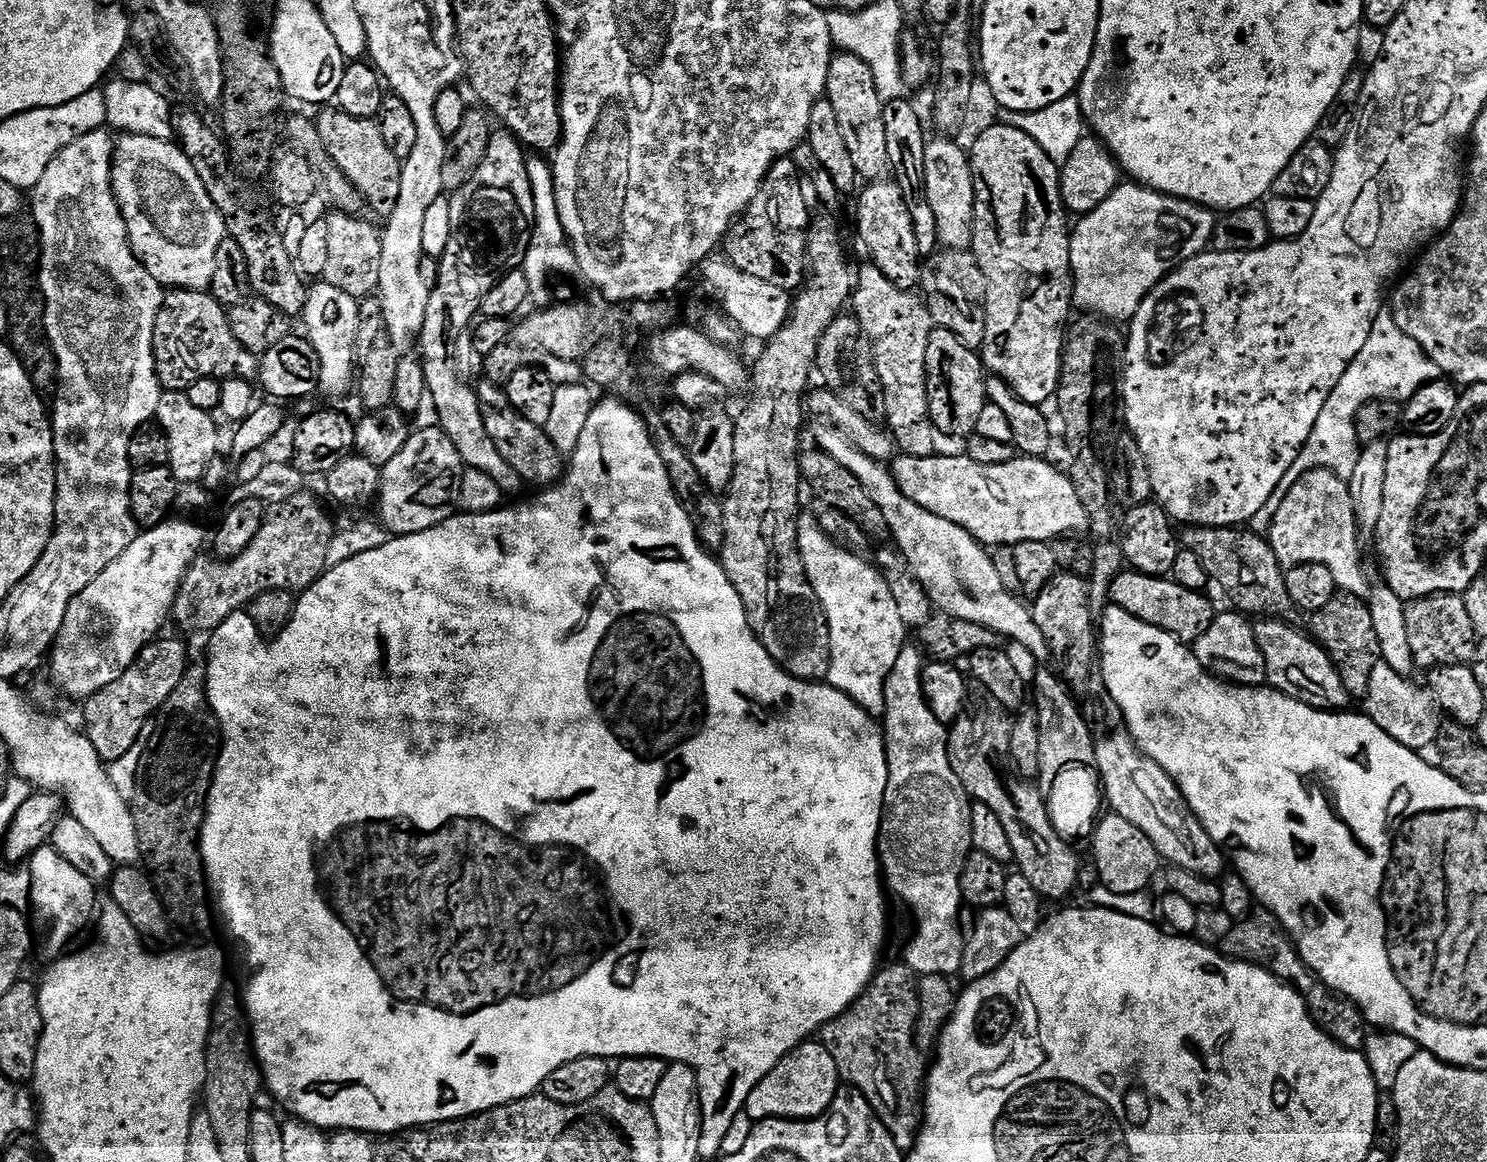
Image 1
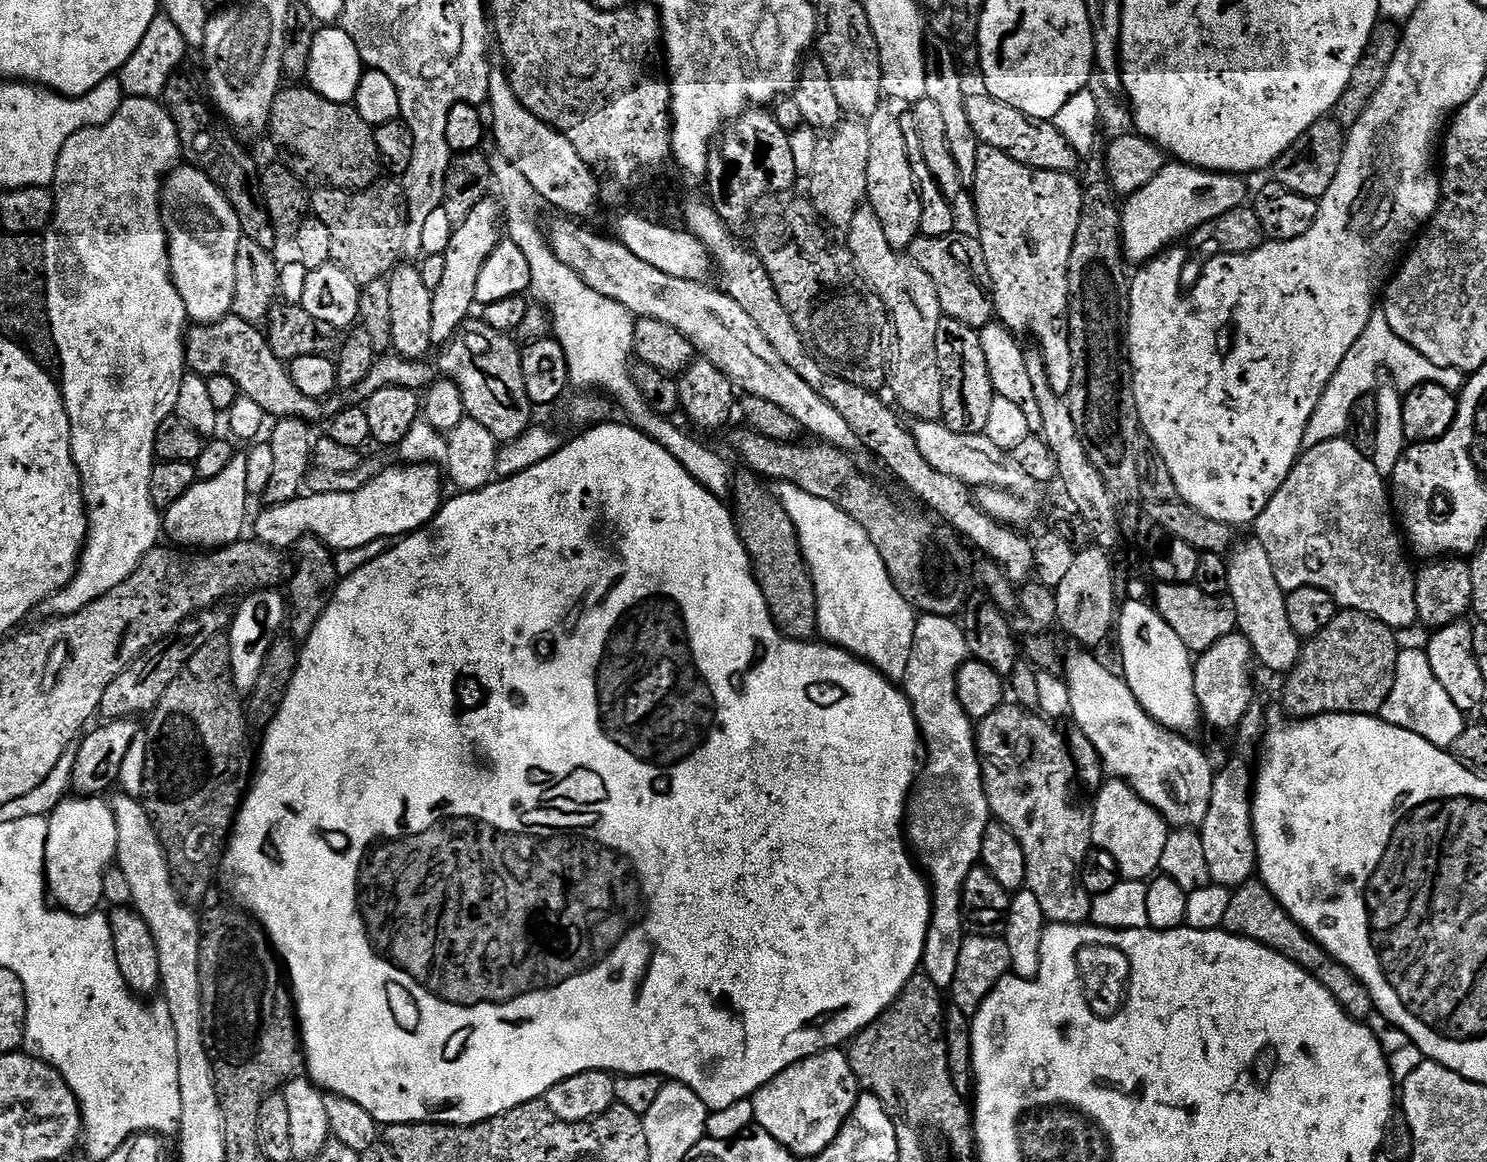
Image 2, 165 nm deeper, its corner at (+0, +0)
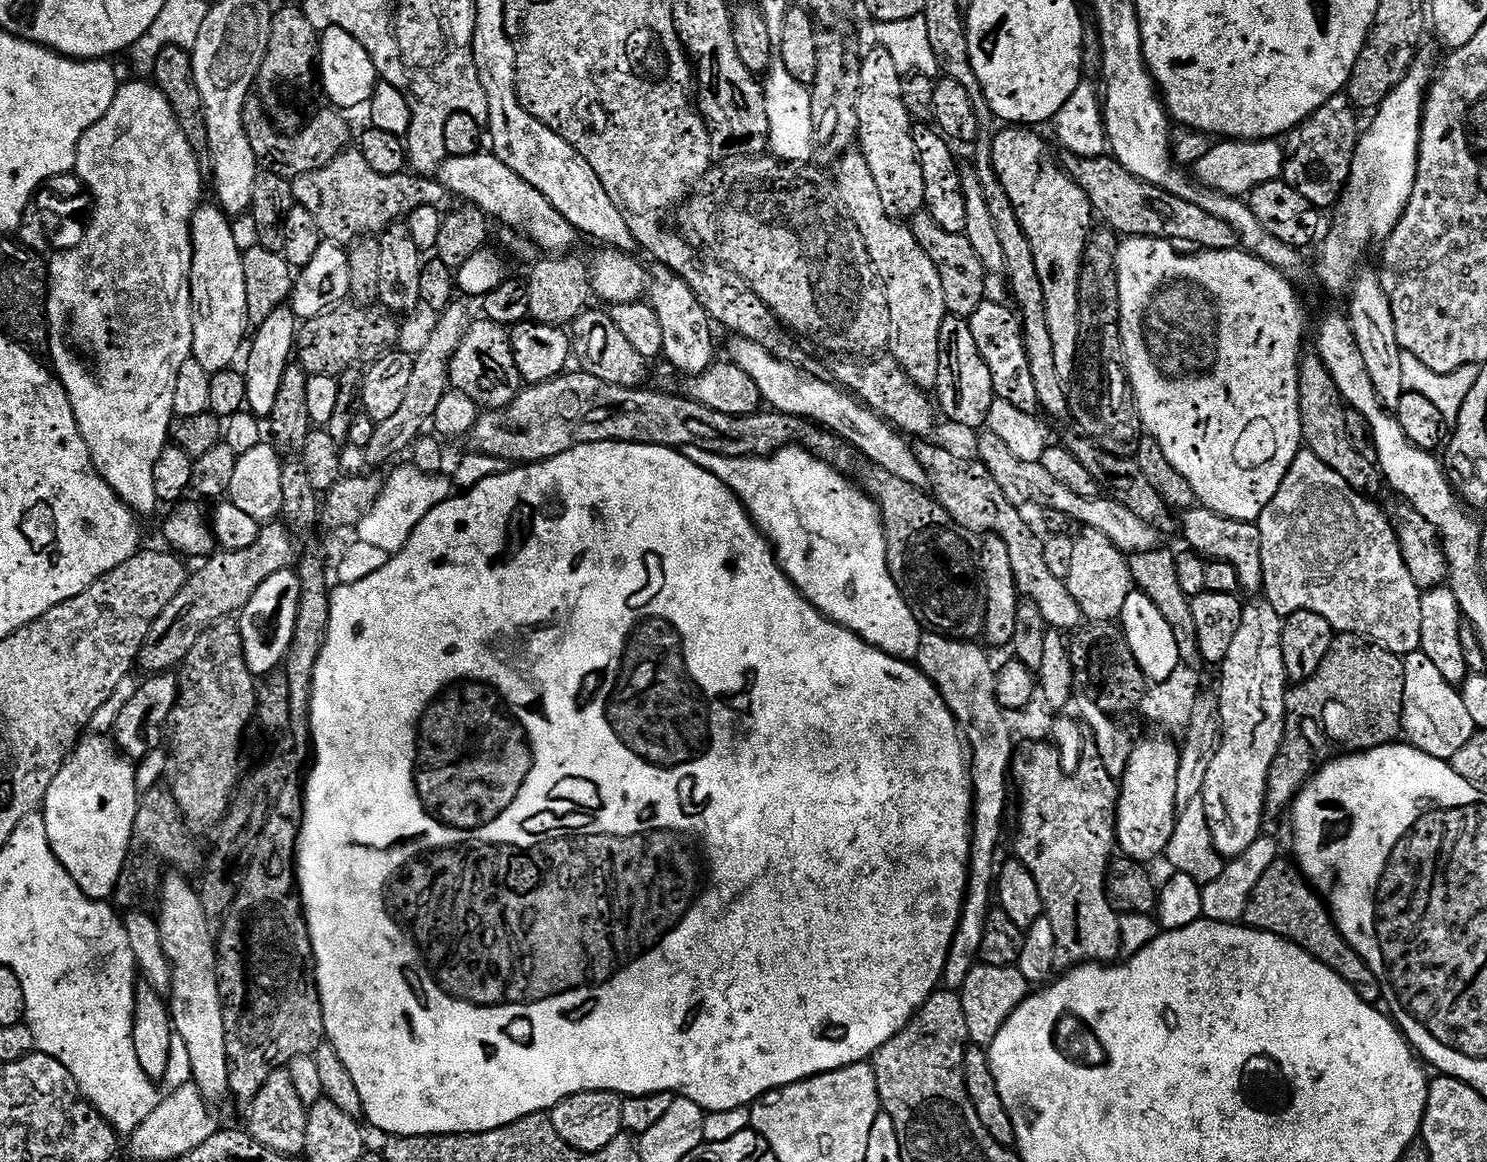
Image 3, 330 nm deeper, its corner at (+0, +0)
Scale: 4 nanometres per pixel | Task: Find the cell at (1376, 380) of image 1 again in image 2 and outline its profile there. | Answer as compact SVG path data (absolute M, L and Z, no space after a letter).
M1383 310L1373 311L1370 322L1366 322L1366 330L1362 330L1354 346L1350 346L1346 358L1342 358L1342 366L1338 366L1334 378L1330 378L1326 390L1320 396L1318 406L1304 431L1305 449L1322 442L1339 440L1349 431L1354 406L1359 399L1369 395L1377 387L1376 375L1380 368L1385 368L1392 375L1391 383L1402 394L1410 393L1423 384L1437 384L1449 390L1460 390L1466 383L1465 373L1459 372L1457 368L1440 368L1418 354L1414 346L1410 346L1405 340L1398 338L1394 330L1390 330L1390 322L1386 322Z

